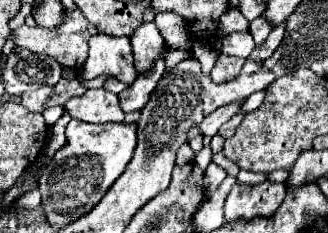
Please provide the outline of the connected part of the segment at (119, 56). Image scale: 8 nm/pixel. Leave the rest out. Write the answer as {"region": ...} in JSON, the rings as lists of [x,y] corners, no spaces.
{"region":[[[94,34],[90,38],[90,54],[80,70],[84,80],[92,80],[100,74],[110,74],[124,84],[136,80],[136,70],[132,66],[134,56],[128,38],[114,38],[108,34]]]}

